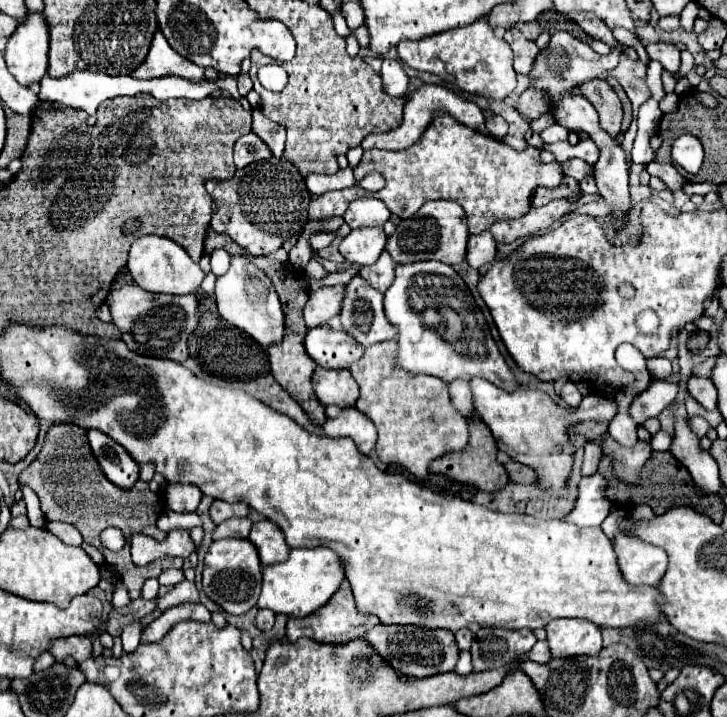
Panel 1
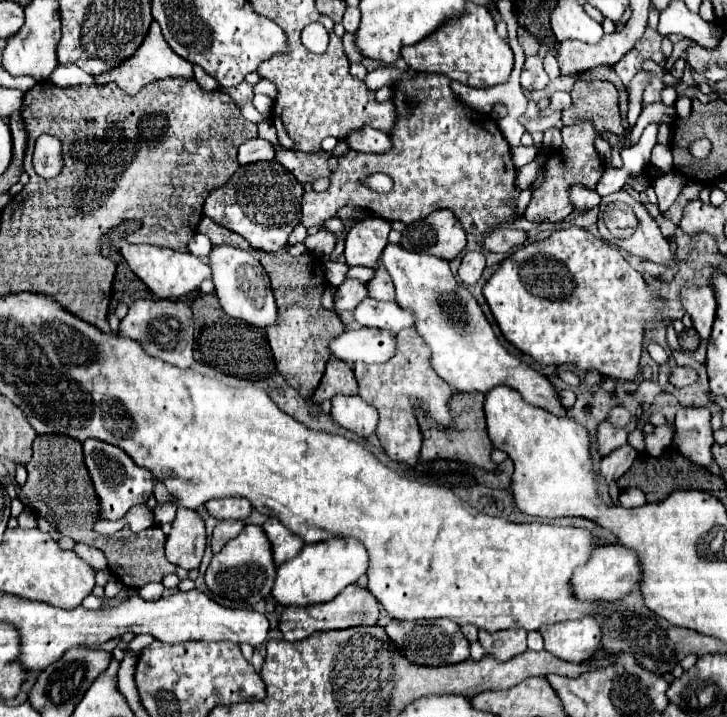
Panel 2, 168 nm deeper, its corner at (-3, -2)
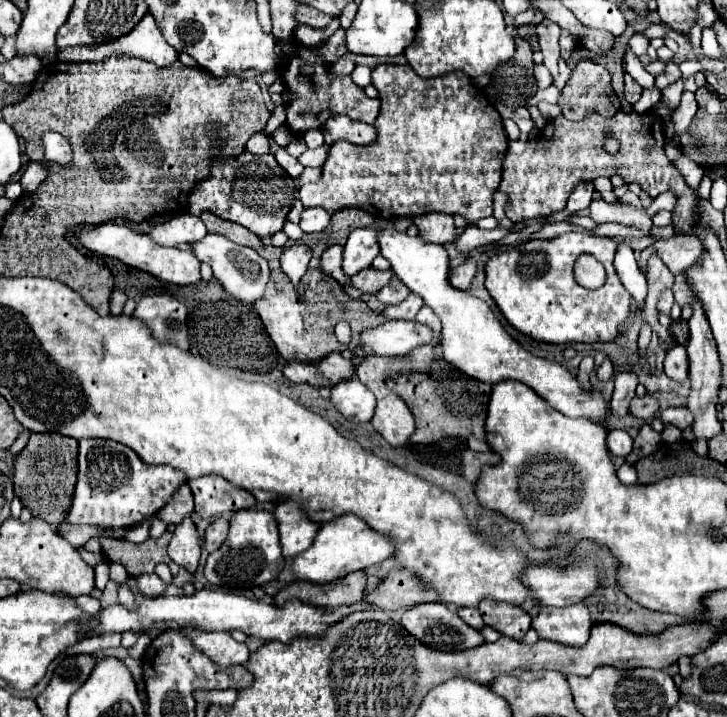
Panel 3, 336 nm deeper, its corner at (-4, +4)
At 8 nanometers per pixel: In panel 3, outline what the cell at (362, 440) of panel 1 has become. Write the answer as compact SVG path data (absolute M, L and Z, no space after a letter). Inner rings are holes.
M357 374L331 388L331 402L351 422L371 422L375 412L375 396L359 382Z

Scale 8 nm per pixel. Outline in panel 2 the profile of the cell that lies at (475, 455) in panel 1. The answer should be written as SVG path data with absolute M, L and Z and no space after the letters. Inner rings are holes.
M454 392L448 408L450 408L450 414L452 414L452 426L450 428L442 428L432 418L428 418L422 410L418 410L416 418L418 418L418 424L420 424L420 432L424 436L420 458L426 460L426 462L438 460L438 458L448 458L448 460L468 462L468 464L480 466L484 470L496 470L496 464L490 460L492 442L490 442L488 432L486 432L484 394L482 392Z

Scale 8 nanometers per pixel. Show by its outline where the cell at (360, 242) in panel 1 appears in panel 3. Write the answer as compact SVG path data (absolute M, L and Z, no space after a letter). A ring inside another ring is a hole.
M375 220L371 226L357 228L349 234L343 252L343 272L347 276L357 274L359 270L371 266L373 258L379 254L379 242L377 242L379 230L381 222Z

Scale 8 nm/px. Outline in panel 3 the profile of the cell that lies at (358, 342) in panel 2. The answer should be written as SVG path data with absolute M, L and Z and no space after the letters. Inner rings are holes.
M389 320L381 326L365 328L357 340L363 350L371 350L377 356L399 356L411 352L423 342L439 342L427 326L419 326L413 320Z

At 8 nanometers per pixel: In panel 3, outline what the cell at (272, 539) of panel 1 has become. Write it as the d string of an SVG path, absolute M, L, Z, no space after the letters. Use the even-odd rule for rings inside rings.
M283 502L275 508L273 512L277 524L279 524L279 534L281 534L281 546L283 546L283 556L287 560L295 558L303 550L307 550L319 530L315 522L311 522L295 502Z

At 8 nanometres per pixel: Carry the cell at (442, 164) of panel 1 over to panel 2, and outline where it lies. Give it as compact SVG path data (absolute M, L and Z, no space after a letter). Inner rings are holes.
M422 74L404 76L392 84L392 102L396 108L396 122L394 130L390 132L392 148L386 154L364 154L356 150L348 150L344 156L338 158L338 168L330 174L330 188L324 192L304 192L302 198L302 222L306 228L322 226L326 220L336 216L336 210L342 206L358 206L366 210L368 216L384 218L388 222L404 222L412 224L416 220L426 218L434 210L452 210L458 214L462 228L468 234L482 236L490 228L506 222L514 222L514 204L504 204L504 200L516 200L516 168L512 164L510 146L502 136L498 122L484 114L476 112L464 102L460 102L452 88L450 78L442 74ZM370 174L388 174L394 182L388 194L380 194L370 190L364 180Z

